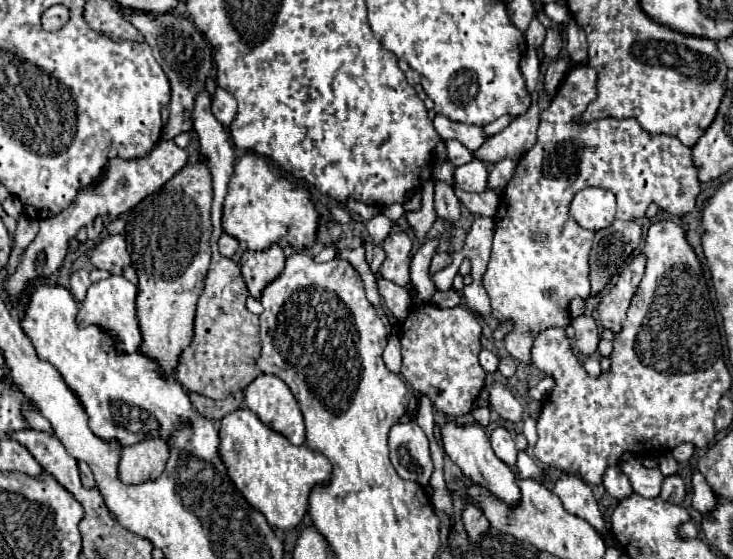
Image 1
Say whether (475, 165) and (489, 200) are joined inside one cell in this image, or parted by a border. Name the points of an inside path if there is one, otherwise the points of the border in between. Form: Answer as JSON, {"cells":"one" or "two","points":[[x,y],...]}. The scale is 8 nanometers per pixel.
{"cells":"two","points":[[454,188],[460,189],[461,191],[477,193],[486,191],[488,188]]}

